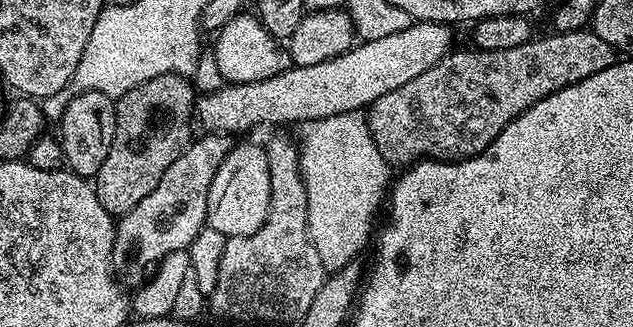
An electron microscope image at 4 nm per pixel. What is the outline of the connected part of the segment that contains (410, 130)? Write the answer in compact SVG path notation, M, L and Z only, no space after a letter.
M590 28L569 30L563 34L550 32L547 38L534 36L516 48L469 49L455 49L428 68L428 72L420 72L416 80L408 80L408 84L380 96L369 106L370 135L391 167L406 168L423 160L456 162L463 158L475 158L484 152L484 148L488 148L488 144L492 144L492 140L496 140L496 136L500 136L502 129L513 118L523 114L529 106L552 96L552 92L560 88L576 84L588 76L596 76L596 72L604 72L604 68L616 60L612 44L600 40L600 36L596 36Z

